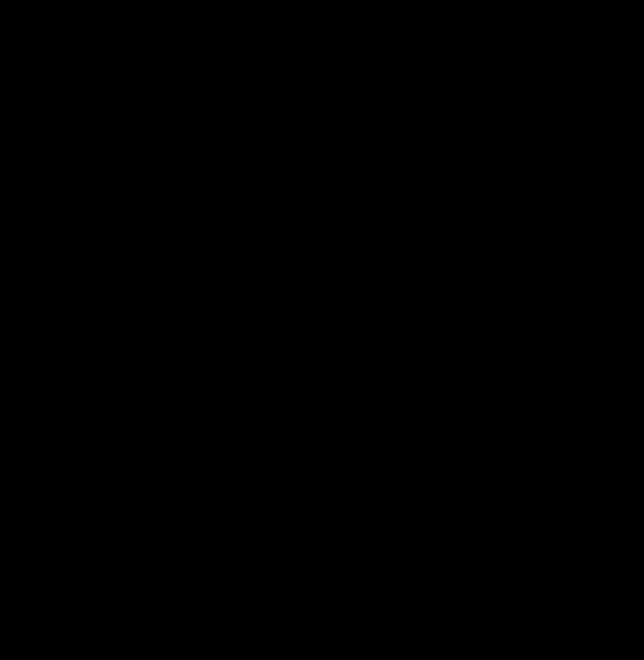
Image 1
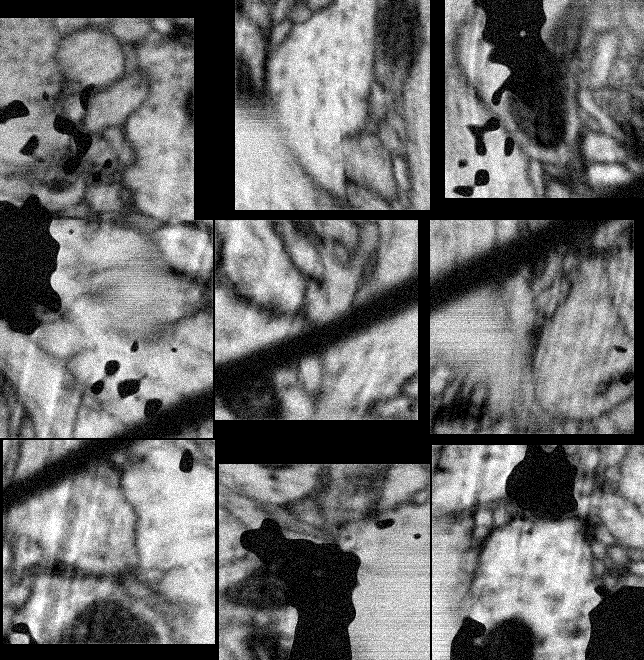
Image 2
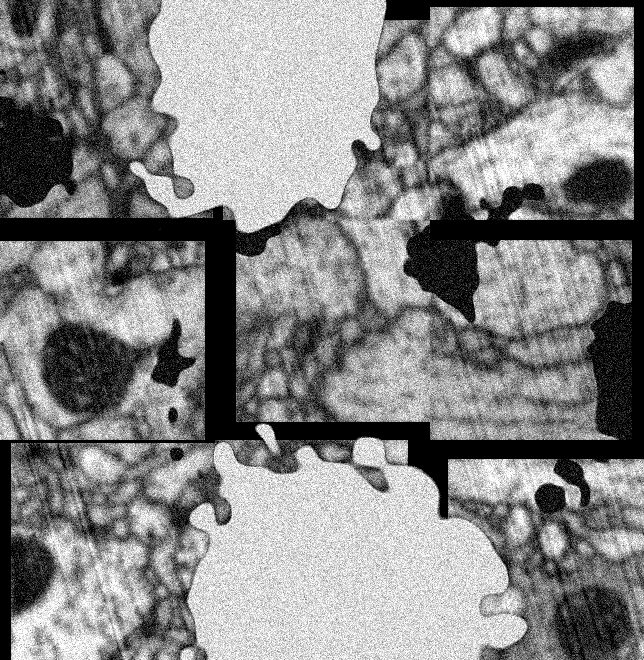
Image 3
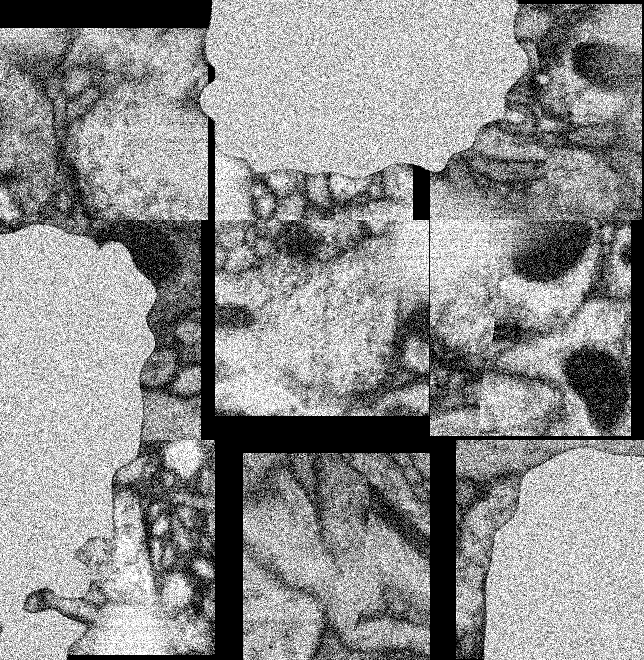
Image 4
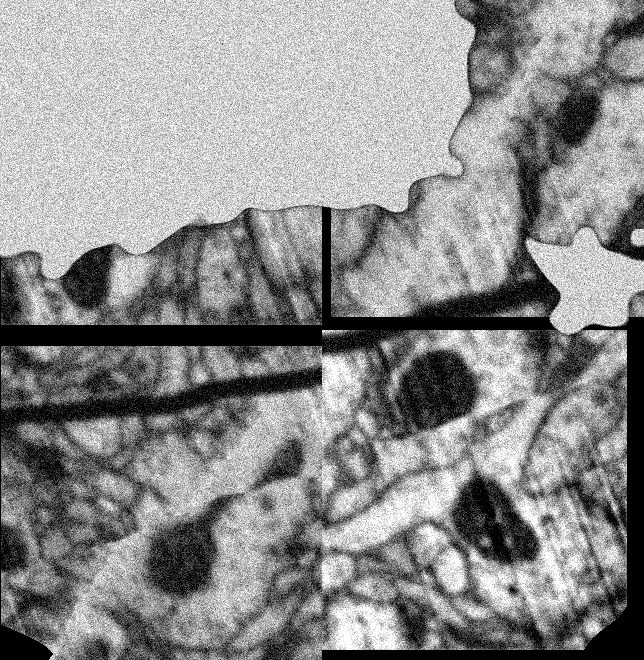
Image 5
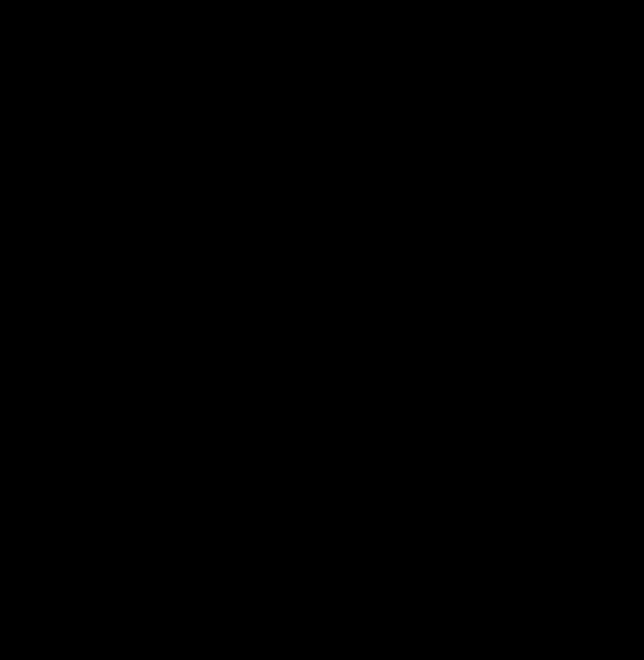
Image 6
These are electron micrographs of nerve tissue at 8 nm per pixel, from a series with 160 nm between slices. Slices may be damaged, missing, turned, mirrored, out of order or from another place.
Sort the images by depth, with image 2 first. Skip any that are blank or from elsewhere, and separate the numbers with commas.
2, 3, 5, 4

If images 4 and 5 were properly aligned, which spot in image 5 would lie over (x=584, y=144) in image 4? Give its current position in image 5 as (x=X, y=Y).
(x=177, y=282)

